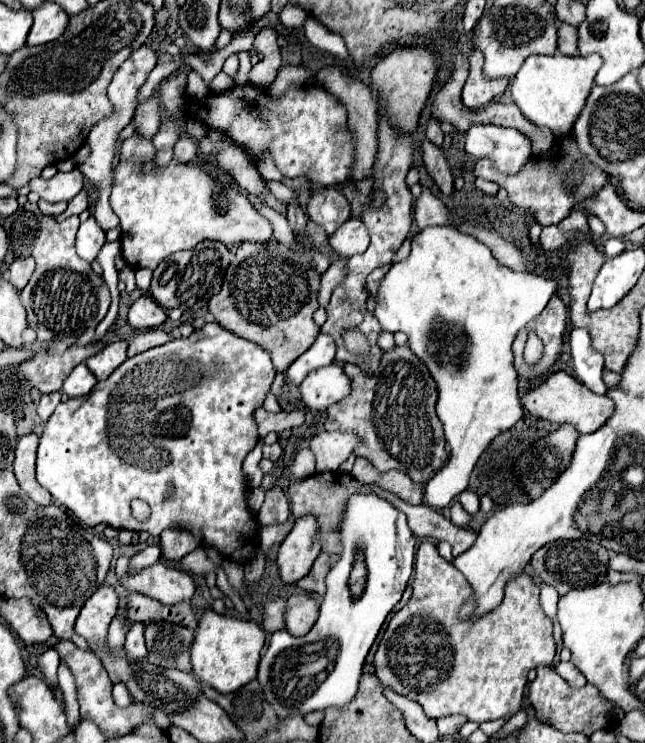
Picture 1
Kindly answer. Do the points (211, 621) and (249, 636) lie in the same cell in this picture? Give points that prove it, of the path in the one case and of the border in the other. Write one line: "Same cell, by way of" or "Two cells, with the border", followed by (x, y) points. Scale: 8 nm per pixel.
Same cell, by way of (230, 625)

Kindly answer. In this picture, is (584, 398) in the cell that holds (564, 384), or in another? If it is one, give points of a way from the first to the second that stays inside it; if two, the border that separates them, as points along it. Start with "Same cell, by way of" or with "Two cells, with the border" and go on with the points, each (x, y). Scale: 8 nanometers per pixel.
Same cell, by way of (574, 395)

